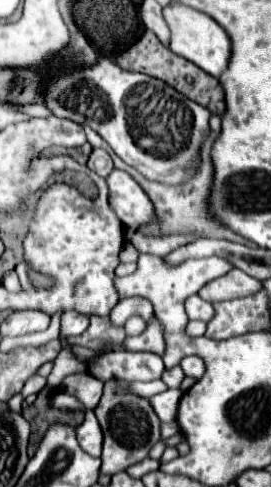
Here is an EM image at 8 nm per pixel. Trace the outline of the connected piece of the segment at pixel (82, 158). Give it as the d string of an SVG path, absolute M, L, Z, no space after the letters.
M83 144L83 146L79 146L79 148L55 148L55 150L51 150L49 154L69 154L69 156L73 156L79 164L85 164L87 158L89 158L89 154L91 154L91 144Z

